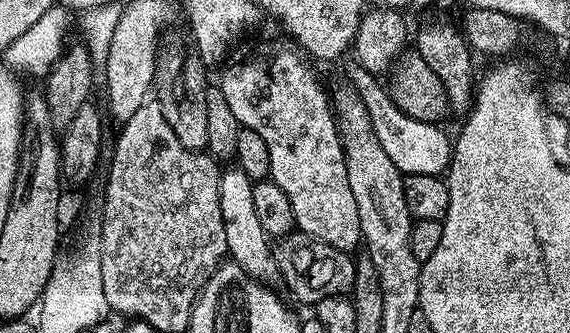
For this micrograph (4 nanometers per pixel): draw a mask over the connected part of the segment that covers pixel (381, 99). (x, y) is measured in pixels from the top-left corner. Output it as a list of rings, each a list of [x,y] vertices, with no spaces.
[[[358,63],[351,64],[347,79],[361,95],[369,113],[370,121],[373,123],[374,134],[380,140],[385,155],[389,156],[393,165],[403,174],[433,174],[440,176],[444,174],[451,164],[451,151],[453,148],[450,136],[439,129],[438,124],[415,120],[406,112],[401,110],[398,102],[391,99],[390,95],[379,85],[378,76],[363,68]]]

